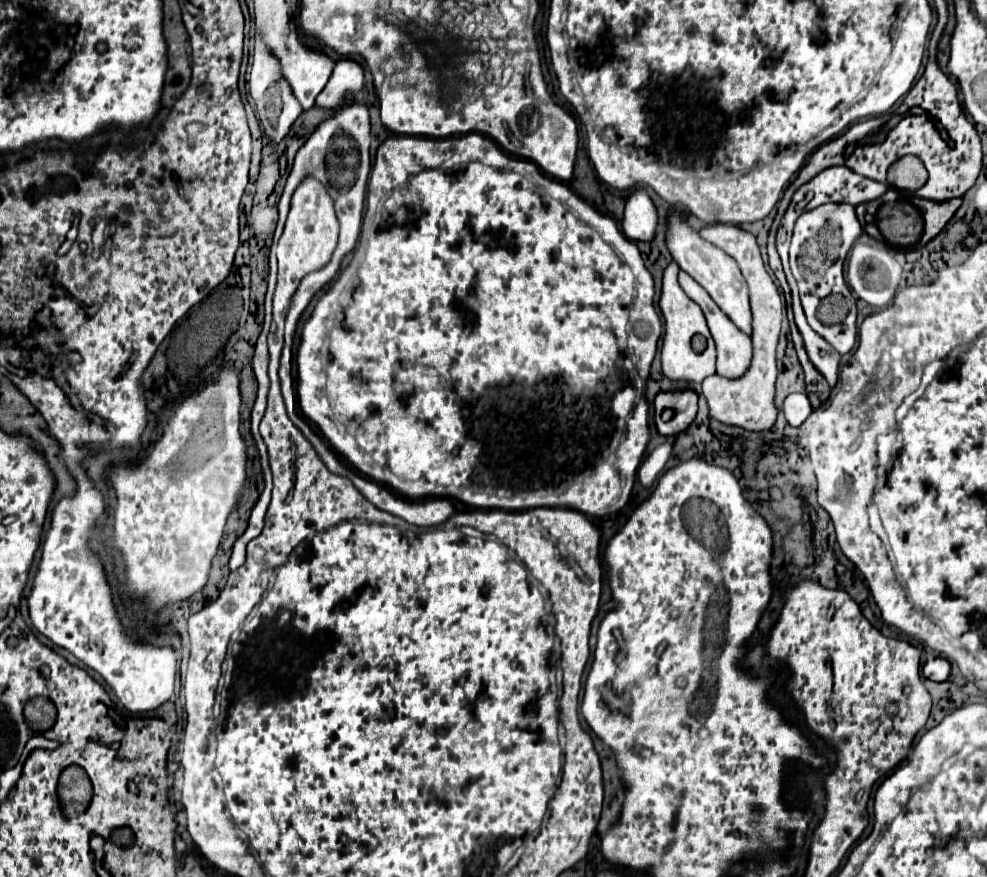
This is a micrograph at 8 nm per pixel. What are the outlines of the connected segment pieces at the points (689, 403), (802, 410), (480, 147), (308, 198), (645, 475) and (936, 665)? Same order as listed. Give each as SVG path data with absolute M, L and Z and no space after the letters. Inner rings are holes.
M693 389L685 391L667 391L655 397L655 425L661 435L675 435L685 431L697 413L697 393ZM663 409L673 409L675 415L669 421L661 419Z
M805 393L787 395L785 401L783 401L783 413L785 413L789 425L793 425L793 427L801 425L811 413L811 405L809 405L807 395Z
M467 133L463 137L447 139L387 137L375 153L373 171L367 183L366 203L362 231L352 252L352 261L342 269L337 281L333 281L333 285L319 297L313 314L305 321L301 331L296 357L296 393L303 415L319 427L325 441L347 463L353 463L357 471L377 483L385 483L409 499L453 497L477 509L505 511L567 507L591 517L619 511L629 501L637 467L649 443L649 405L645 401L645 379L657 351L657 341L663 333L659 315L653 307L653 277L647 271L637 245L617 229L611 217L601 215L583 203L565 182L545 177L531 161L509 157L493 139L481 133ZM627 407L633 407L631 413L621 417ZM471 417L475 417L473 421L479 431L479 435L473 437L471 427L467 425ZM613 417L619 417L615 431ZM483 419L485 425L489 425L493 419L493 435L479 427L479 421ZM611 433L615 433L615 437L605 451L605 437L611 437ZM485 453L493 457L493 463L483 461ZM501 465L509 467L507 483L499 483L505 481L501 475L497 477ZM481 473L487 473L489 477L495 475L487 493L483 493L483 489L475 483Z
M305 177L301 185L293 191L289 217L283 229L283 235L277 245L277 259L279 259L279 273L277 273L277 287L273 293L273 315L277 323L285 321L285 311L289 305L291 295L295 293L299 281L311 273L321 269L329 259L337 245L339 223L333 209L333 199L325 193L325 187L315 177Z
M661 443L661 445L657 445L657 447L645 457L645 461L643 461L641 467L639 467L639 481L641 481L645 487L649 487L649 485L659 477L659 473L663 471L669 455L671 455L671 445L669 445L669 443Z
M935 657L935 659L929 659L923 667L923 675L929 679L929 681L947 681L949 675L951 675L951 663L943 657Z

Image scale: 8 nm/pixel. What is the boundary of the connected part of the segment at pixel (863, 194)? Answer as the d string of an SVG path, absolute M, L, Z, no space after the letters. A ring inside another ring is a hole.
M833 166L827 167L825 171L821 171L819 175L815 175L809 183L801 185L797 189L797 193L793 195L791 199L791 207L789 207L789 217L797 217L801 215L803 211L809 211L809 209L815 209L823 203L829 203L829 201L835 201L835 203L851 203L851 205L861 205L861 203L867 203L867 201L873 201L873 199L879 199L889 187L883 185L883 183L877 183L873 179L867 179L855 171L851 171L849 167Z

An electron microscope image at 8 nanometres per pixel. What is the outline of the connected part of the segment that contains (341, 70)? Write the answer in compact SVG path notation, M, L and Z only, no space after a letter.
M341 57L335 63L335 69L325 85L325 89L317 95L317 105L321 107L339 107L345 101L347 93L357 93L363 87L363 69L357 61L349 57Z

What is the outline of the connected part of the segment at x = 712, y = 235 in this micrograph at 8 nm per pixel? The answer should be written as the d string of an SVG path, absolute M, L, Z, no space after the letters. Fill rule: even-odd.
M717 223L717 225L707 225L699 231L701 237L705 237L709 243L717 245L723 249L727 255L731 255L737 263L739 269L749 285L749 303L751 303L751 321L753 321L753 361L749 369L737 377L721 377L721 375L709 375L703 381L703 395L707 397L709 413L713 419L725 423L725 425L735 425L747 431L765 431L771 429L775 419L777 419L777 407L773 403L775 397L775 379L777 379L777 367L775 367L775 347L779 339L779 329L781 329L781 317L783 317L783 305L781 305L781 295L777 291L777 285L773 283L771 275L765 271L765 263L761 259L759 245L755 241L755 235L737 227L737 225L727 225L727 223Z

